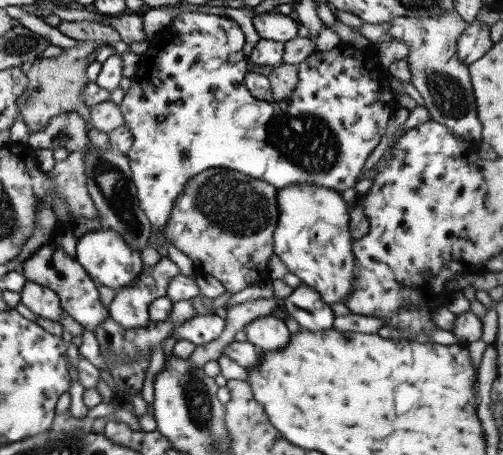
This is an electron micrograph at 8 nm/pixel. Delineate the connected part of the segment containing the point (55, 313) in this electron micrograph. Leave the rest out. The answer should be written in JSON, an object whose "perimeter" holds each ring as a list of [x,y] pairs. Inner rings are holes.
{"perimeter":[[[26,281],[19,292],[19,303],[44,319],[60,322],[62,308],[57,294],[48,287]]]}

